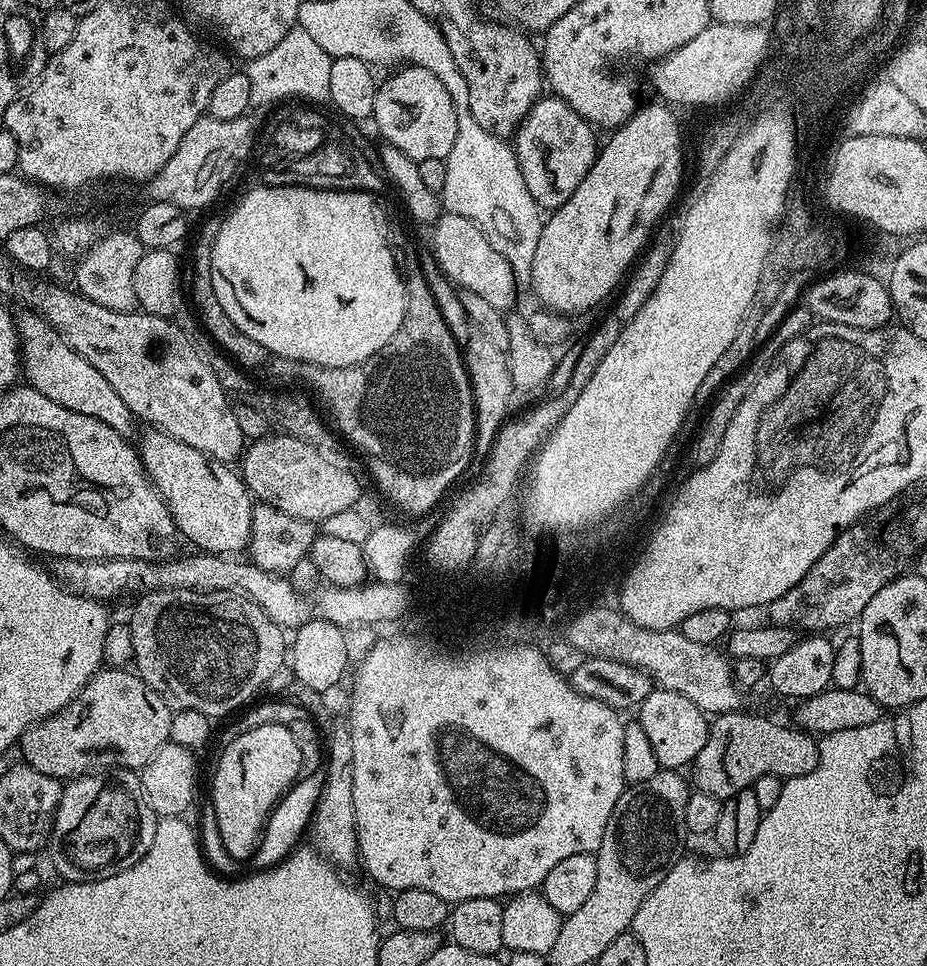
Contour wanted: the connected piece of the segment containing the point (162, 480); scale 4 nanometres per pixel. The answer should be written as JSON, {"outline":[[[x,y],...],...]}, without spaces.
{"outline":[[[148,430],[148,433],[145,434],[144,437],[141,435],[139,437],[140,444],[138,443],[138,451],[140,454],[140,461],[144,463],[144,473],[147,474],[149,482],[156,487],[156,493],[162,497],[162,499],[166,502],[166,506],[170,510],[170,514],[174,518],[174,522],[176,523],[177,533],[181,537],[184,536],[189,540],[190,543],[193,544],[193,549],[199,550],[204,554],[240,554],[249,547],[249,540],[251,538],[251,520],[252,520],[252,509],[254,507],[254,497],[251,492],[248,491],[248,487],[244,485],[243,479],[235,471],[231,472],[229,465],[224,462],[216,462],[208,459],[206,454],[202,454],[198,450],[194,450],[194,446],[186,446],[186,442],[178,442],[174,438],[170,438],[165,434],[165,432],[161,432],[159,430]]]}

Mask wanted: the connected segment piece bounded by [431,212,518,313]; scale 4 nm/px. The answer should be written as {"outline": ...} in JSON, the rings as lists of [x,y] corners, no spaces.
{"outline":[[[448,212],[436,220],[432,229],[434,230],[431,251],[441,268],[445,270],[460,268],[459,283],[461,285],[464,283],[463,287],[467,291],[478,294],[478,298],[482,298],[485,302],[490,302],[494,310],[502,313],[512,310],[508,308],[516,304],[516,287],[518,287],[516,275],[510,262],[506,262],[506,258],[502,258],[502,254],[498,254],[498,250],[490,246],[486,234],[482,234],[478,225],[470,222],[470,218],[462,218],[458,214]]]}

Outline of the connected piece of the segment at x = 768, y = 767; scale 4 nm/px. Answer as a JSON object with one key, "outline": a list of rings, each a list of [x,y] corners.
{"outline":[[[744,711],[722,712],[711,721],[706,746],[702,746],[702,754],[698,754],[691,769],[694,784],[696,779],[695,787],[716,796],[721,802],[751,788],[755,780],[762,778],[762,774],[787,778],[810,774],[810,770],[818,766],[820,746],[813,733],[795,726],[787,728],[764,716]]]}

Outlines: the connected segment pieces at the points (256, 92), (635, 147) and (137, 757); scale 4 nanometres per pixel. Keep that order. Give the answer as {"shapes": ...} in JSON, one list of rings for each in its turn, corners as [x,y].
{"shapes":[[[[299,26],[292,28],[286,34],[286,38],[282,38],[282,42],[278,42],[278,46],[274,46],[274,50],[266,50],[266,54],[247,61],[246,71],[250,82],[250,102],[257,109],[259,107],[270,107],[269,109],[271,109],[281,102],[292,102],[288,100],[309,100],[312,104],[327,105],[331,98],[330,68],[333,59],[333,56],[326,54],[326,50],[322,50],[322,46],[318,46],[318,42],[314,42],[314,38],[310,38],[310,34],[306,34],[306,30],[302,30]]],[[[655,102],[656,104],[648,104],[637,107],[636,113],[627,120],[626,123],[620,125],[611,133],[612,136],[608,141],[603,141],[602,147],[599,149],[594,166],[590,166],[590,170],[586,174],[586,178],[582,178],[582,182],[578,186],[578,190],[574,190],[574,194],[570,194],[570,198],[563,206],[555,209],[551,213],[552,217],[544,220],[544,229],[538,238],[538,251],[534,254],[534,266],[532,267],[532,279],[530,287],[536,291],[536,296],[541,300],[545,309],[561,314],[573,314],[572,312],[588,312],[595,304],[600,304],[612,292],[612,287],[619,282],[624,276],[624,271],[631,266],[636,260],[636,255],[644,248],[644,243],[648,240],[648,235],[652,232],[652,227],[659,222],[664,216],[664,211],[671,206],[676,200],[676,195],[680,192],[680,179],[684,176],[684,136],[680,133],[680,120],[675,116],[673,109],[667,103]]],[[[101,667],[95,676],[86,682],[86,686],[60,712],[48,716],[23,732],[18,741],[18,749],[23,763],[42,774],[50,774],[61,782],[69,778],[85,775],[89,771],[88,756],[95,752],[116,752],[115,763],[129,770],[139,770],[163,744],[169,743],[170,722],[173,709],[167,700],[155,692],[135,671],[123,667]]]]}

